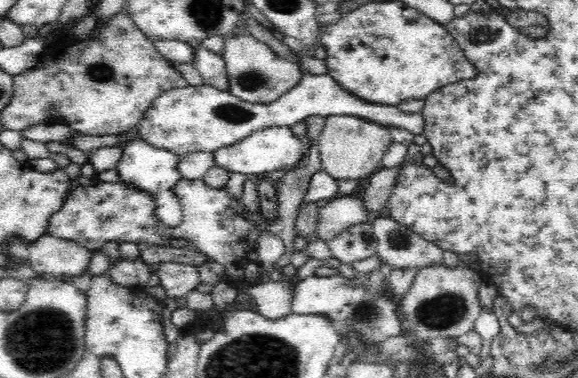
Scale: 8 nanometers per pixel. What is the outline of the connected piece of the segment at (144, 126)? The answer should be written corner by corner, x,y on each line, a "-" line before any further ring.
307,73
289,92
281,95
275,102
259,104
245,102
227,90
212,85
187,86
186,88
169,90
157,96
147,108
145,116
131,129
140,130
140,136
131,140
145,139
153,147
169,149
173,153
214,150
231,146
251,136
255,130
273,128
273,126
295,126
297,122
306,120
308,116
353,115
363,120
370,120
388,127
397,126
409,132
424,134
425,117
421,112
406,113
398,105
384,105
367,102
349,90
345,91
329,75
315,76

